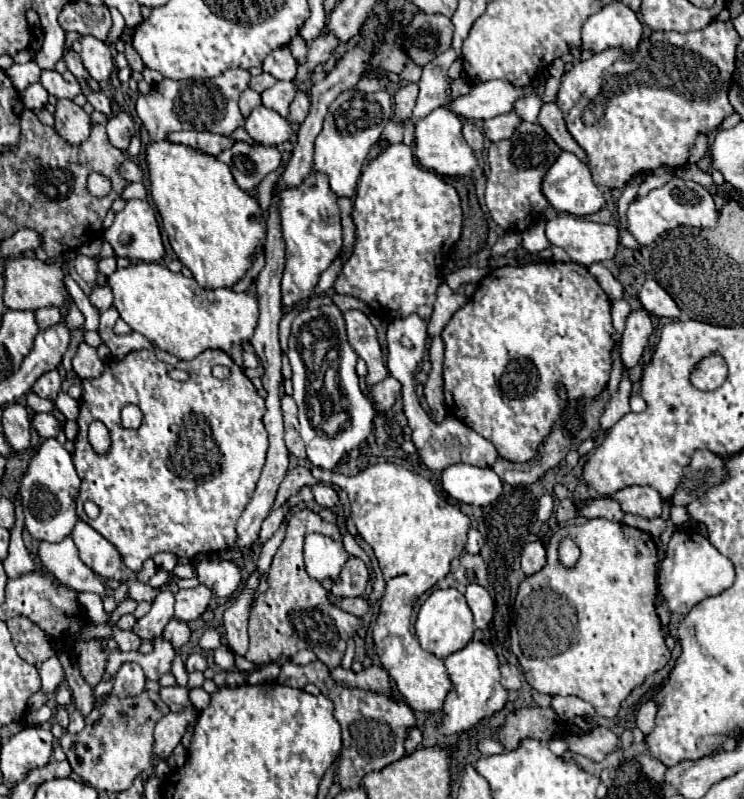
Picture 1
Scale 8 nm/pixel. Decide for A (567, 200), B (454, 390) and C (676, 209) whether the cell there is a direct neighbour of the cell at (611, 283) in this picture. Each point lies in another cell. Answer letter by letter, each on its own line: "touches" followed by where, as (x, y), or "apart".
A: apart
B: touches (598, 284)
C: apart

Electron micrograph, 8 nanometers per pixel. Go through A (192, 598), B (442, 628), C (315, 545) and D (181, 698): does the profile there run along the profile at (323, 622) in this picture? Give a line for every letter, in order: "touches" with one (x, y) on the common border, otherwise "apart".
A: apart
B: apart
C: touches (303, 552)
D: apart

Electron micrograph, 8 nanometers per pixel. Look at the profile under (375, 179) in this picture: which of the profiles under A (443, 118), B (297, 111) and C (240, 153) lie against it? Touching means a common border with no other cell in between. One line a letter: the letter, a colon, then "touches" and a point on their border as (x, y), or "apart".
A: touches (423, 166)
B: apart
C: apart

